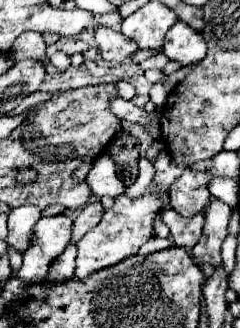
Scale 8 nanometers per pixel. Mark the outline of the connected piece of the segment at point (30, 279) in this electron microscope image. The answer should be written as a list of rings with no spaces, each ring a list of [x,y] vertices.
[[[67,215],[41,217],[35,225],[33,245],[23,255],[19,277],[27,283],[41,283],[47,277],[49,265],[65,251],[71,241],[73,221]]]

